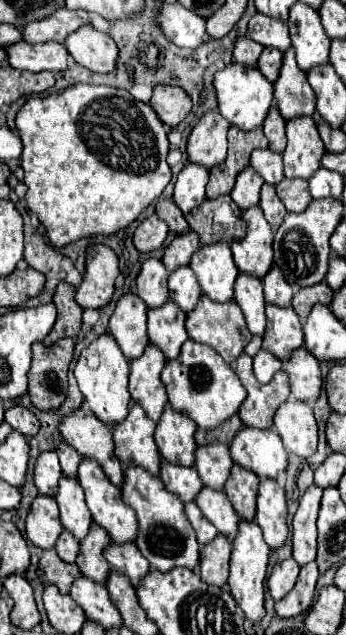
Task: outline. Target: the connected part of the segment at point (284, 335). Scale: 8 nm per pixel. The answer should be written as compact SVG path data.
M266 305L266 335L264 335L264 351L276 355L280 361L290 361L292 353L304 345L302 323L294 309L282 309L274 305Z

